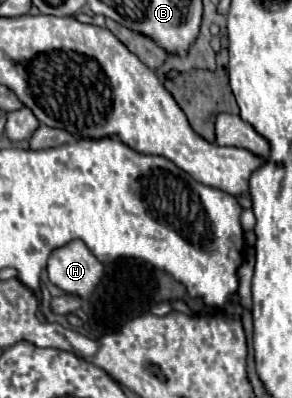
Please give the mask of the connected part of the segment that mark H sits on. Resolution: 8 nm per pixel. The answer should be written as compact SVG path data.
M69 242L61 250L55 250L47 262L49 280L67 294L75 294L81 300L89 300L95 286L103 276L103 264L93 258L83 242Z

